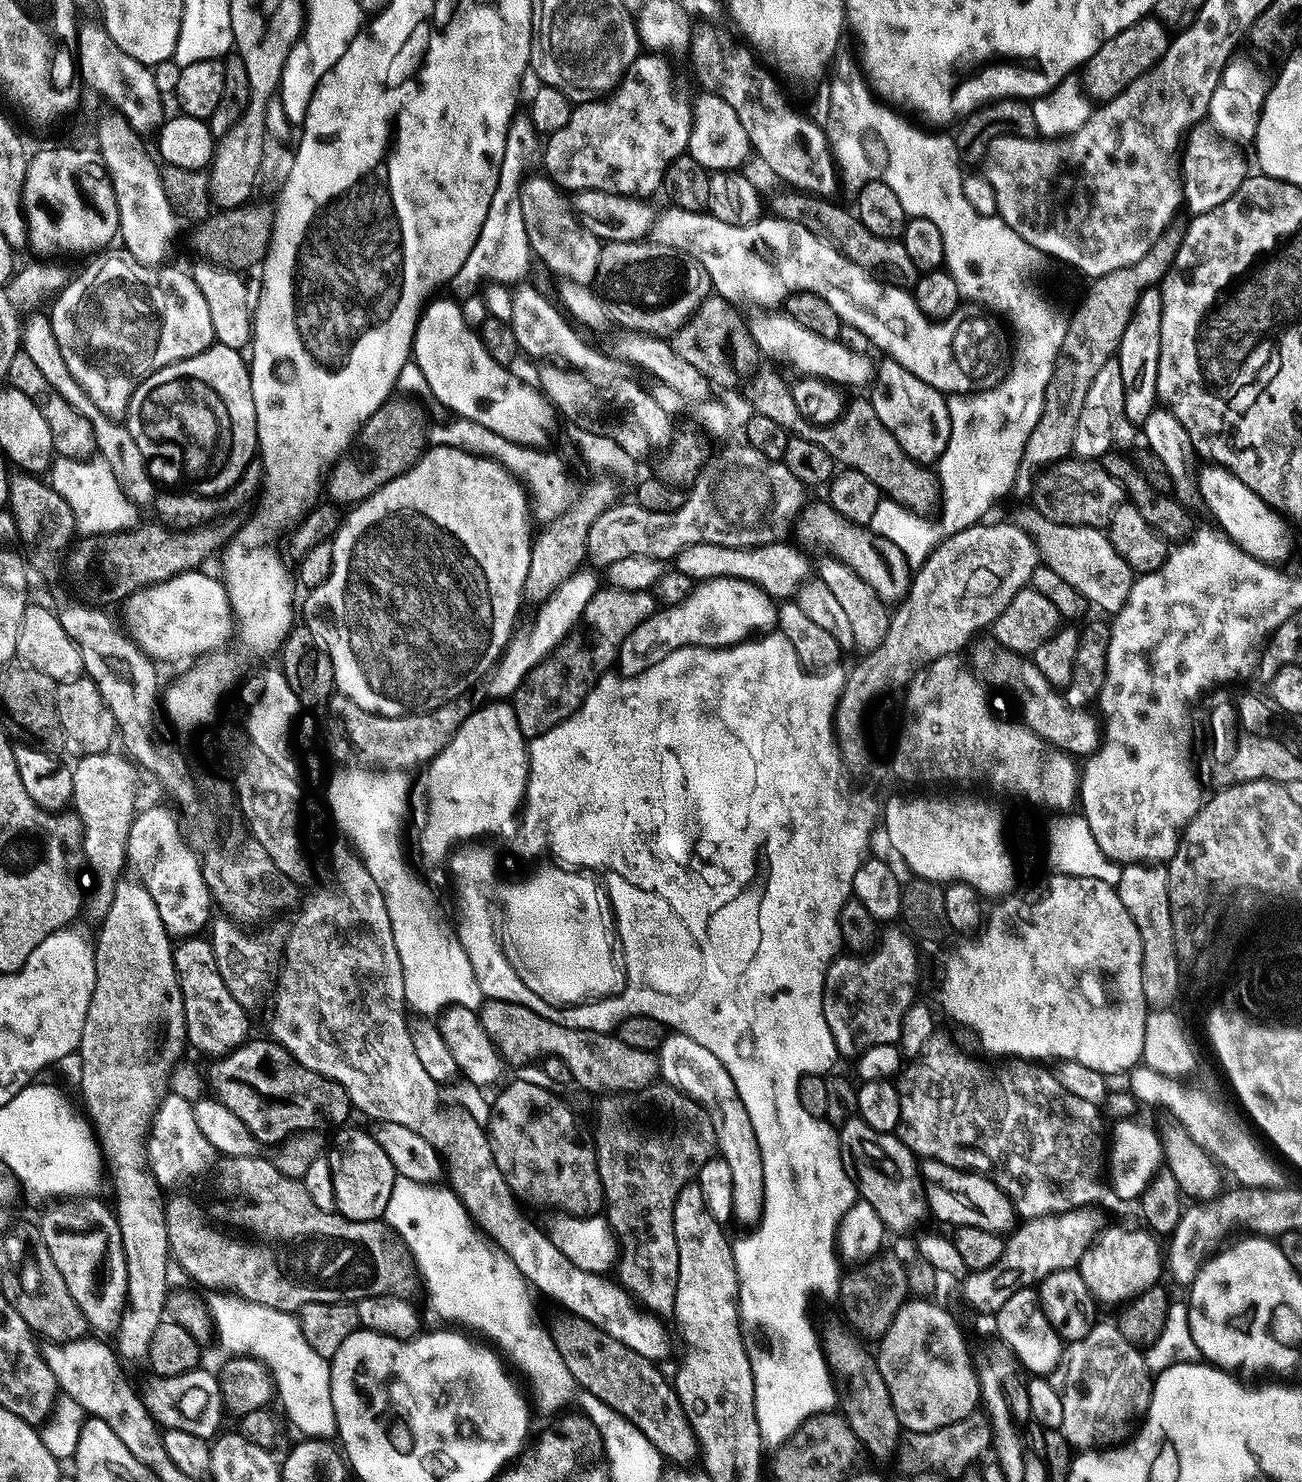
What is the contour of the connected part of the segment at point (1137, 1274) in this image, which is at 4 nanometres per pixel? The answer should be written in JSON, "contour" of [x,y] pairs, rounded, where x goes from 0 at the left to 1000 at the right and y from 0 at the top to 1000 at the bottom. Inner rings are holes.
{"contour":[[[849,828],[834,843],[834,846],[831,846],[828,854],[831,865],[834,865],[837,873],[846,881],[863,881],[882,869],[889,868],[891,856],[892,858],[892,842],[888,840],[889,835],[884,831],[878,831],[875,831],[873,829]]]}

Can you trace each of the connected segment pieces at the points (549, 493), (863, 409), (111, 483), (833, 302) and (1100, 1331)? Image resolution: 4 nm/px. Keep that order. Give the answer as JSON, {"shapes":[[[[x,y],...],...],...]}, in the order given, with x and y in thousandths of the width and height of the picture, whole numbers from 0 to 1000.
{"shapes":[[[[350,282],[348,284],[348,286],[333,285],[329,290],[329,298],[343,302],[353,302],[364,308],[373,308],[381,311],[404,330],[404,335],[407,338],[407,345],[411,350],[412,348],[415,352],[425,351],[431,348],[439,339],[441,333],[439,333],[439,327],[436,325],[436,318],[424,304],[416,304],[414,302],[406,302],[396,298],[389,297],[384,293],[368,287],[367,285],[356,282]]],[[[669,269],[651,270],[642,284],[635,287],[624,288],[623,291],[622,296],[637,305],[640,310],[665,320],[665,323],[674,327],[681,337],[710,350],[715,349],[715,345],[723,342],[724,331],[720,319],[694,306],[687,293],[684,293],[684,290],[674,285]]],[[[43,308],[38,314],[38,326],[49,337],[55,353],[58,353],[61,360],[80,362],[82,359],[97,359],[105,356],[105,341],[101,339],[101,335],[92,327],[92,324],[79,310],[55,310],[50,308]]],[[[513,139],[507,146],[499,151],[499,159],[503,164],[510,167],[519,167],[528,173],[533,173],[542,182],[547,188],[549,199],[560,202],[562,205],[581,205],[581,209],[593,209],[601,206],[605,200],[611,197],[628,198],[628,201],[634,201],[641,209],[644,209],[646,217],[653,220],[657,220],[665,225],[671,235],[677,235],[680,241],[688,243],[699,252],[708,255],[714,260],[720,261],[720,243],[724,243],[724,219],[717,217],[705,209],[704,202],[700,196],[688,194],[674,189],[669,184],[662,182],[654,175],[646,171],[641,164],[632,162],[623,157],[621,151],[611,149],[598,148],[597,147],[584,147],[579,151],[561,151],[548,147],[543,142],[531,143],[522,140]]],[[[843,892],[834,903],[823,905],[817,910],[816,926],[817,935],[813,937],[816,946],[813,964],[824,978],[859,976],[873,966],[883,949],[886,928],[882,925],[879,913],[865,906],[856,893]]]]}

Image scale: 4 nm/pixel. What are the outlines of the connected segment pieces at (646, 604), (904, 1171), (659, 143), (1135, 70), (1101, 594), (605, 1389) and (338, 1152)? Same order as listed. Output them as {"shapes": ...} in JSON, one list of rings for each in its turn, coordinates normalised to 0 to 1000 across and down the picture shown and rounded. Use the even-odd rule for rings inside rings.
{"shapes":[[[[464,395],[458,398],[447,414],[449,424],[440,428],[437,432],[431,431],[403,455],[403,457],[392,470],[395,482],[398,484],[399,495],[403,498],[430,489],[442,480],[450,471],[452,465],[474,447],[476,437],[481,430],[491,421],[505,412],[505,406],[500,399],[488,399]]],[[[660,753],[646,759],[646,789],[656,798],[660,808],[671,815],[681,831],[699,831],[713,821],[713,811],[710,807],[704,781],[690,767],[671,762]]],[[[501,46],[498,49],[486,48],[480,51],[479,53],[466,63],[463,66],[452,66],[448,69],[443,70],[440,72],[437,82],[431,87],[427,88],[420,92],[419,96],[416,100],[416,111],[418,108],[417,115],[422,121],[427,125],[428,128],[439,127],[440,130],[443,130],[468,130],[472,132],[483,132],[485,134],[498,134],[503,127],[508,126],[510,117],[514,111],[522,105],[526,105],[528,101],[528,94],[530,93],[530,85],[531,84],[531,74],[528,70],[525,70],[522,67],[518,67],[516,65],[512,65],[510,61],[513,59],[513,51],[505,47]]],[[[879,12],[871,15],[871,18],[865,18],[865,20],[856,23],[856,26],[849,27],[845,33],[833,43],[828,51],[836,67],[839,69],[850,69],[862,63],[862,61],[865,61],[865,58],[868,58],[871,53],[882,49],[891,41],[892,36],[896,36],[898,26],[898,20],[890,13]]],[[[789,342],[779,351],[792,362],[803,383],[810,385],[810,387],[816,387],[816,390],[828,397],[838,408],[856,414],[863,408],[863,402],[869,397],[871,387],[862,374],[856,371],[850,361],[844,356],[818,354],[795,342]]],[[[439,887],[435,892],[429,892],[423,897],[424,904],[429,913],[432,914],[435,923],[440,927],[443,935],[452,941],[459,943],[464,947],[468,948],[476,955],[485,959],[489,964],[503,976],[511,986],[519,989],[528,989],[536,982],[537,976],[535,969],[526,955],[525,949],[521,944],[518,936],[510,930],[502,918],[490,914],[479,906],[460,896],[460,894],[450,892],[445,888]]],[[[264,761],[258,767],[258,775],[251,778],[252,788],[255,790],[255,803],[258,809],[257,817],[270,823],[287,823],[294,821],[298,813],[298,802],[304,795],[304,787],[296,781],[296,777],[287,771],[285,763],[276,764]]]]}

